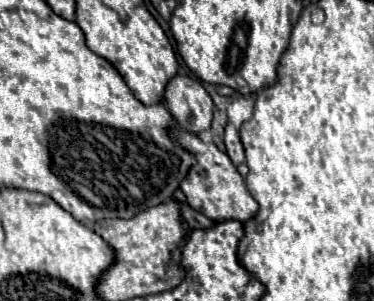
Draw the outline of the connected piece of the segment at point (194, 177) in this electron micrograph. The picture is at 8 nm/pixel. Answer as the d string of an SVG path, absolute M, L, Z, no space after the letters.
M178 126L172 130L172 136L176 138L176 142L180 146L184 146L186 150L190 150L196 156L196 164L190 168L188 178L180 186L188 204L196 212L208 216L214 222L238 220L244 224L244 222L252 220L258 212L258 202L248 194L244 178L238 174L236 166L230 162L230 158L224 152L220 152L214 144L206 144L196 134L190 134Z

